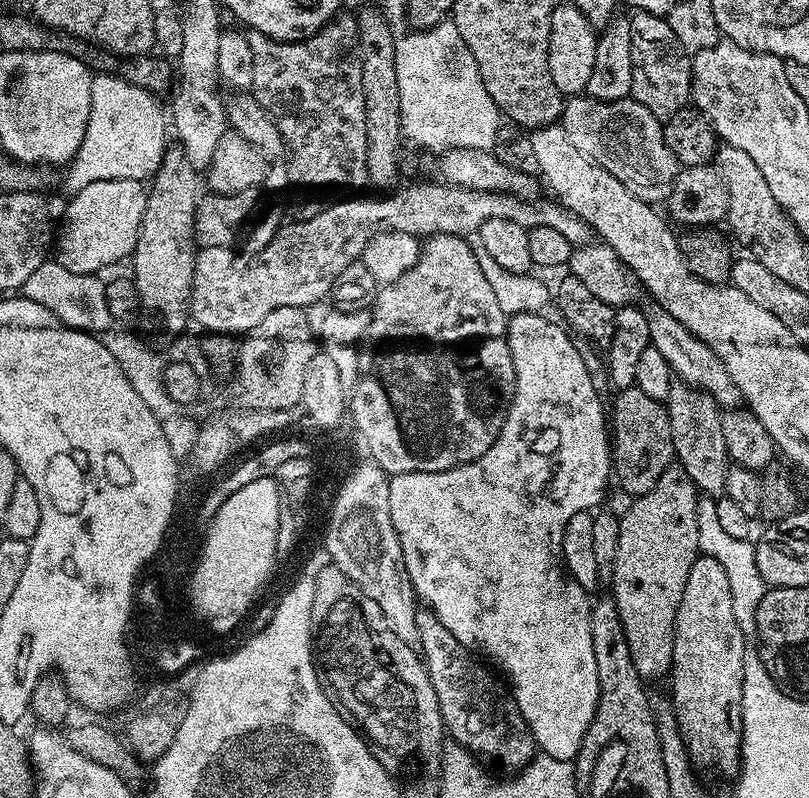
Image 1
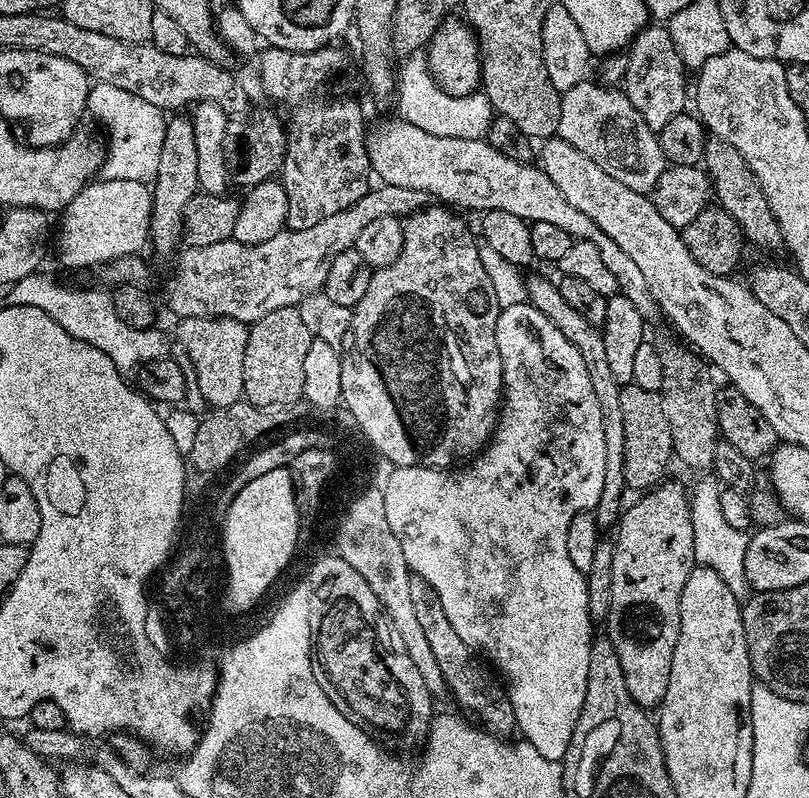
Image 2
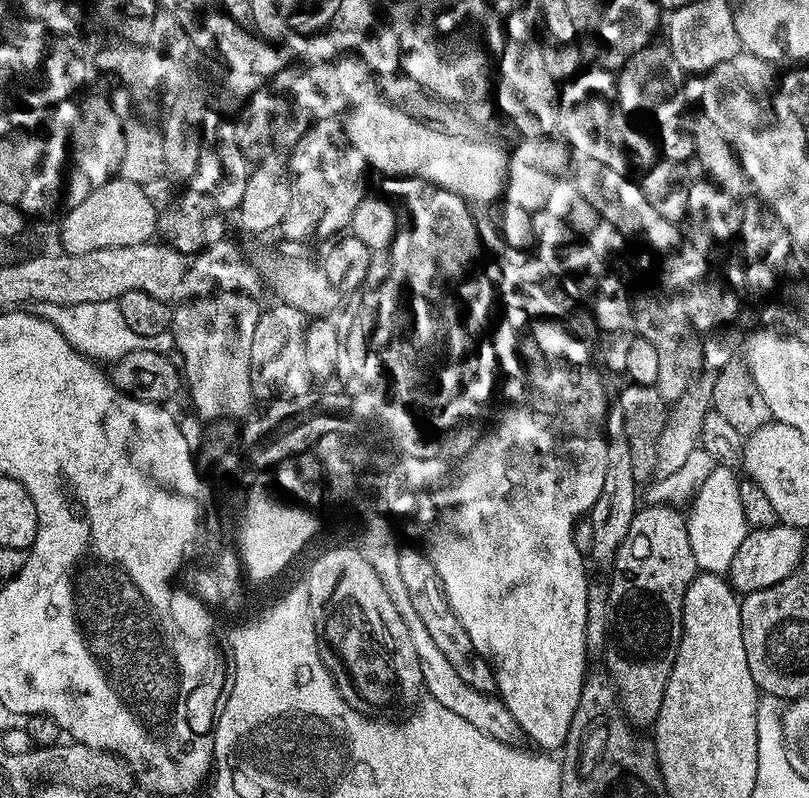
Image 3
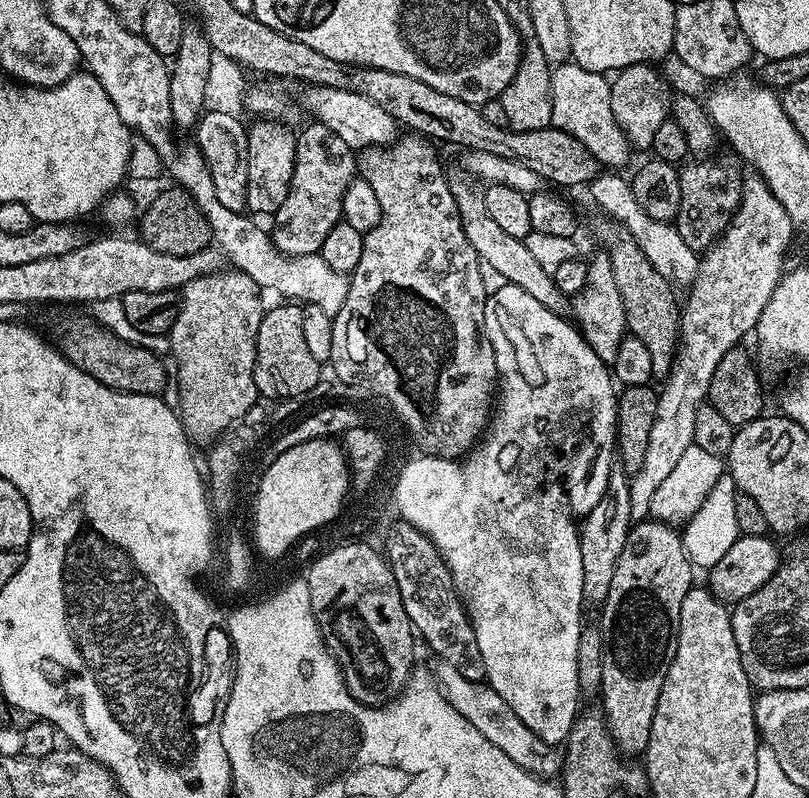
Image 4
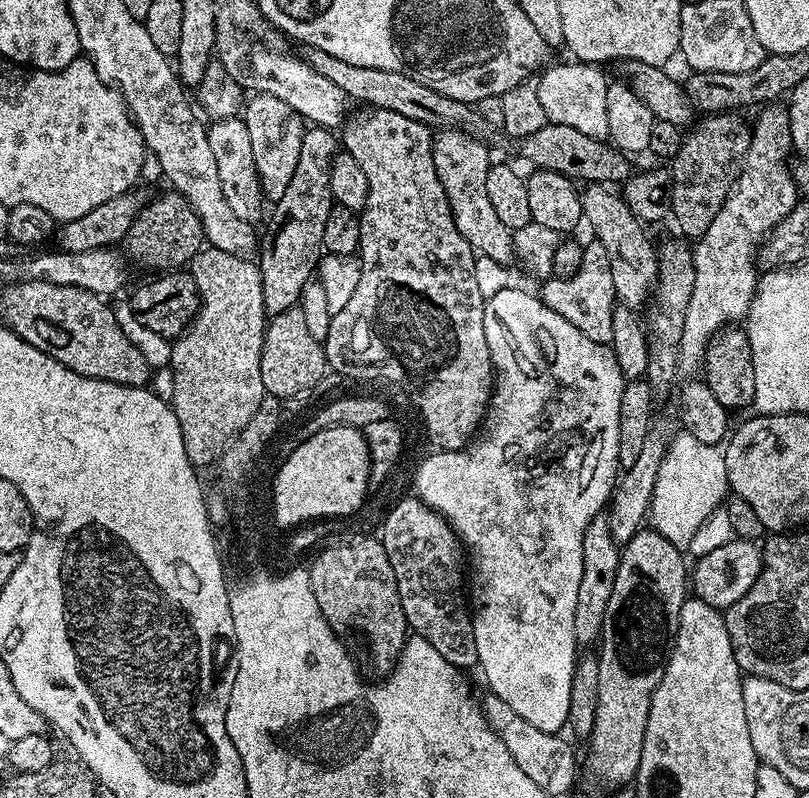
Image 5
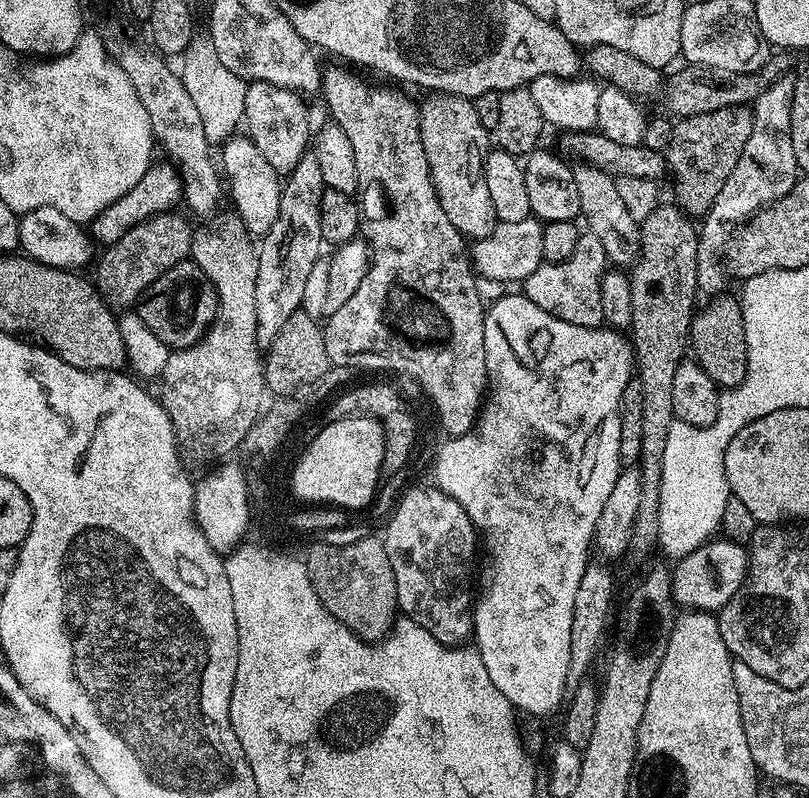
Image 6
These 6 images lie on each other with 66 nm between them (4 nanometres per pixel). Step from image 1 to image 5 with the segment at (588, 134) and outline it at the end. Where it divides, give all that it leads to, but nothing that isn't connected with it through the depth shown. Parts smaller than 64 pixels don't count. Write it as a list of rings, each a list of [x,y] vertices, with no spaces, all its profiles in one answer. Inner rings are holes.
[[[553,63],[539,73],[535,81],[538,102],[542,102],[542,110],[546,110],[548,123],[571,126],[581,134],[590,134],[590,138],[604,140],[608,134],[606,90],[610,83],[609,77],[604,77],[605,69],[595,64],[571,63],[556,65]]]

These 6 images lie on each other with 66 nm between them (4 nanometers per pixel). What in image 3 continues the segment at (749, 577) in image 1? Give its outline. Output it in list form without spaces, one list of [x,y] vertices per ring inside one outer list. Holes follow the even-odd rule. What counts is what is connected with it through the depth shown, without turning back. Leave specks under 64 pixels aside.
[[[713,466],[710,478],[702,482],[687,509],[690,550],[694,554],[694,562],[700,572],[727,573],[734,554],[738,554],[738,546],[742,546],[750,531],[747,522],[744,521],[742,504],[738,498],[740,480],[735,475],[737,473],[726,466]]]

